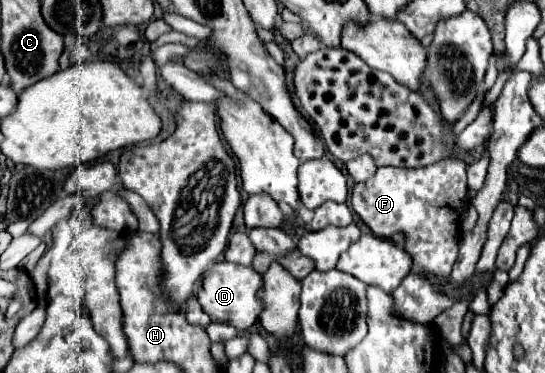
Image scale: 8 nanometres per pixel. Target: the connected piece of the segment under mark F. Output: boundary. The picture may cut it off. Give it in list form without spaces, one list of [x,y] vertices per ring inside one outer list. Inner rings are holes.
[[[448,159],[420,169],[380,167],[372,179],[358,183],[352,191],[352,207],[374,235],[386,237],[402,231],[406,235],[404,251],[414,259],[414,273],[434,273],[446,281],[458,255],[458,219],[468,203],[466,165]]]

